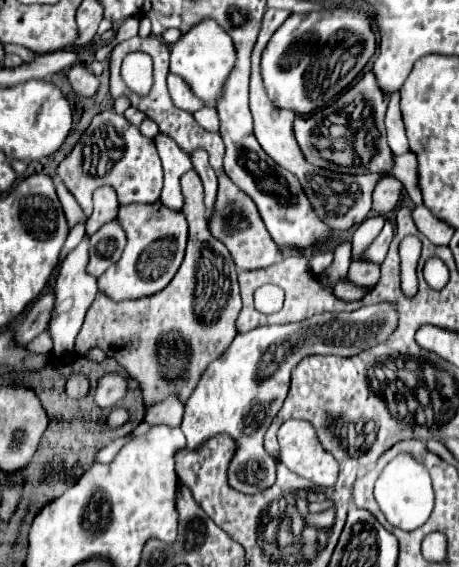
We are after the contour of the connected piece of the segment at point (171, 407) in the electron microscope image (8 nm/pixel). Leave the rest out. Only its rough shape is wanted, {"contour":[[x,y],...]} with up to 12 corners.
{"contour":[[177,396],[147,408],[145,422],[181,424],[185,404]]}

